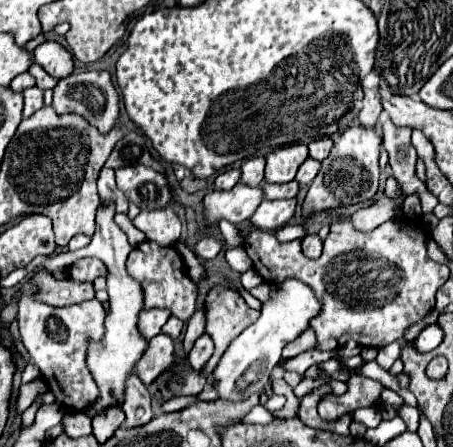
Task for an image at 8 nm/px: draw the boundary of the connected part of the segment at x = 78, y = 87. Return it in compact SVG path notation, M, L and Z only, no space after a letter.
M87 70L81 74L71 74L61 78L53 88L53 108L57 114L79 114L89 124L93 124L101 134L107 134L115 128L119 120L119 94L111 82L107 70Z

